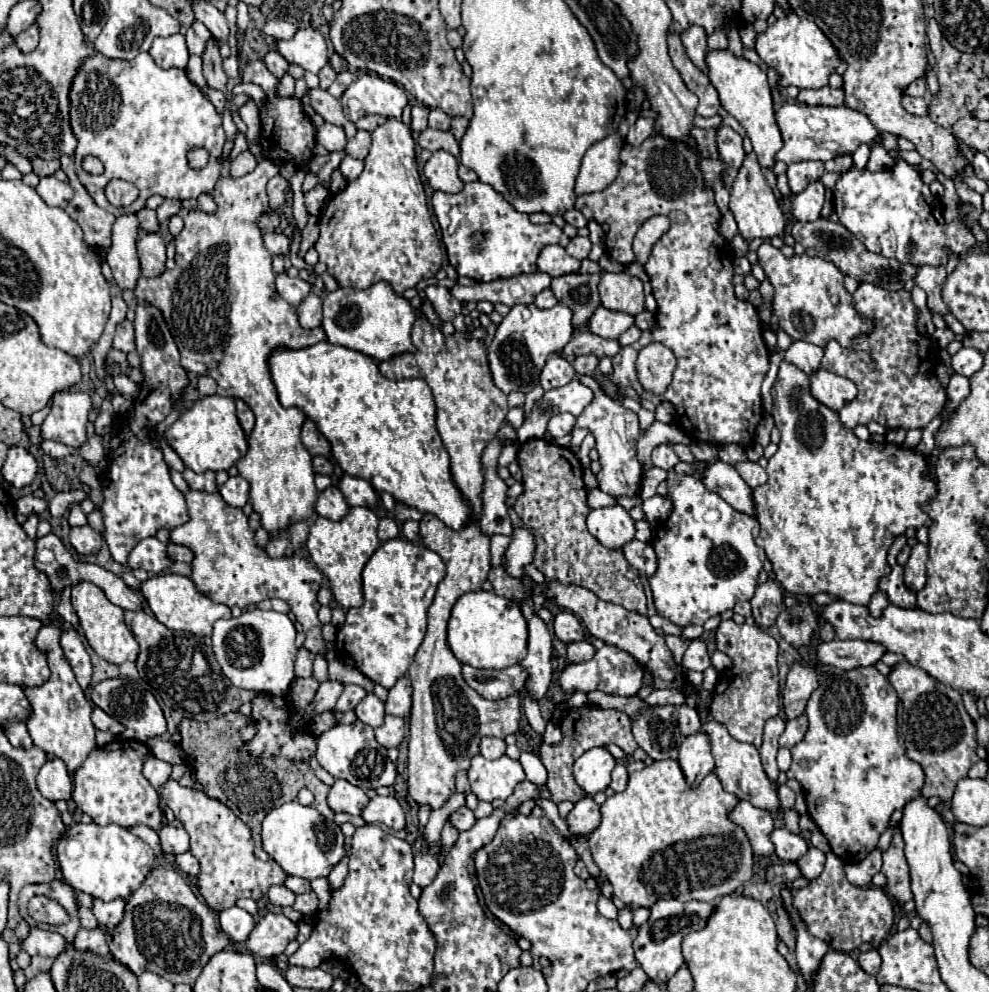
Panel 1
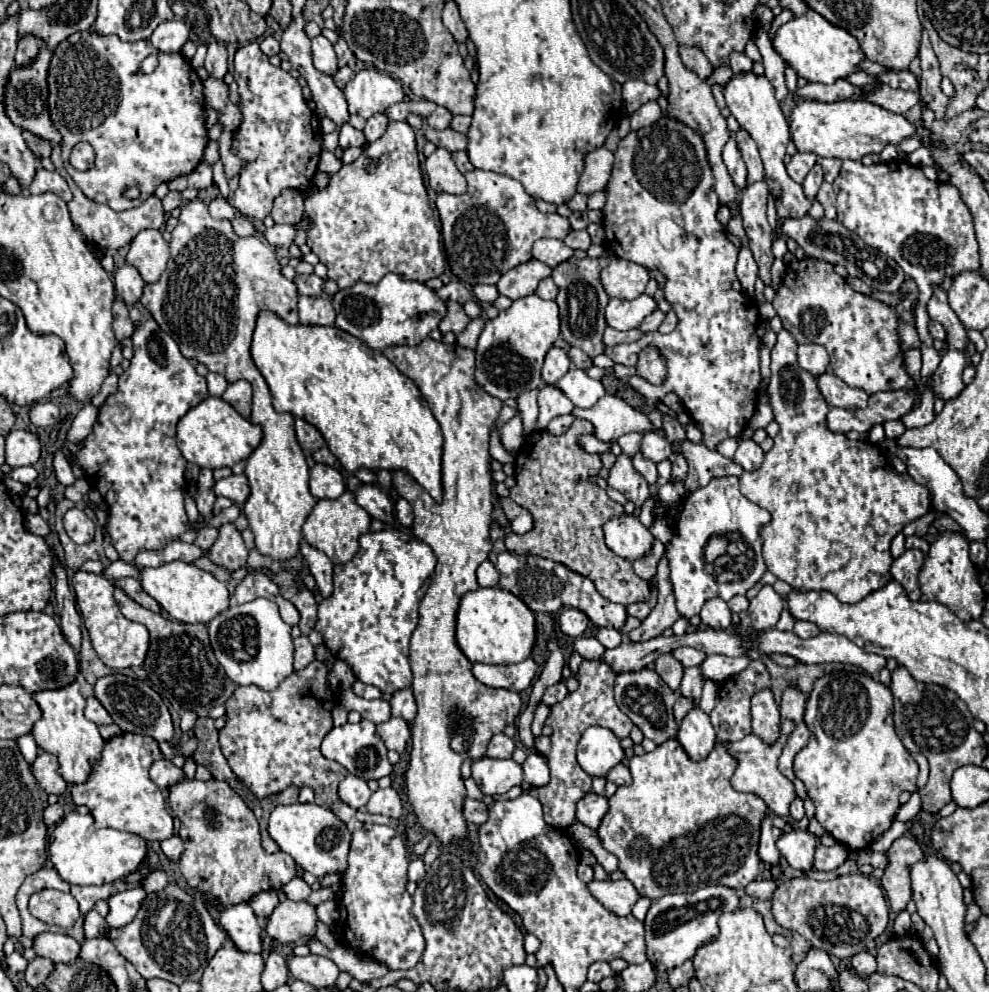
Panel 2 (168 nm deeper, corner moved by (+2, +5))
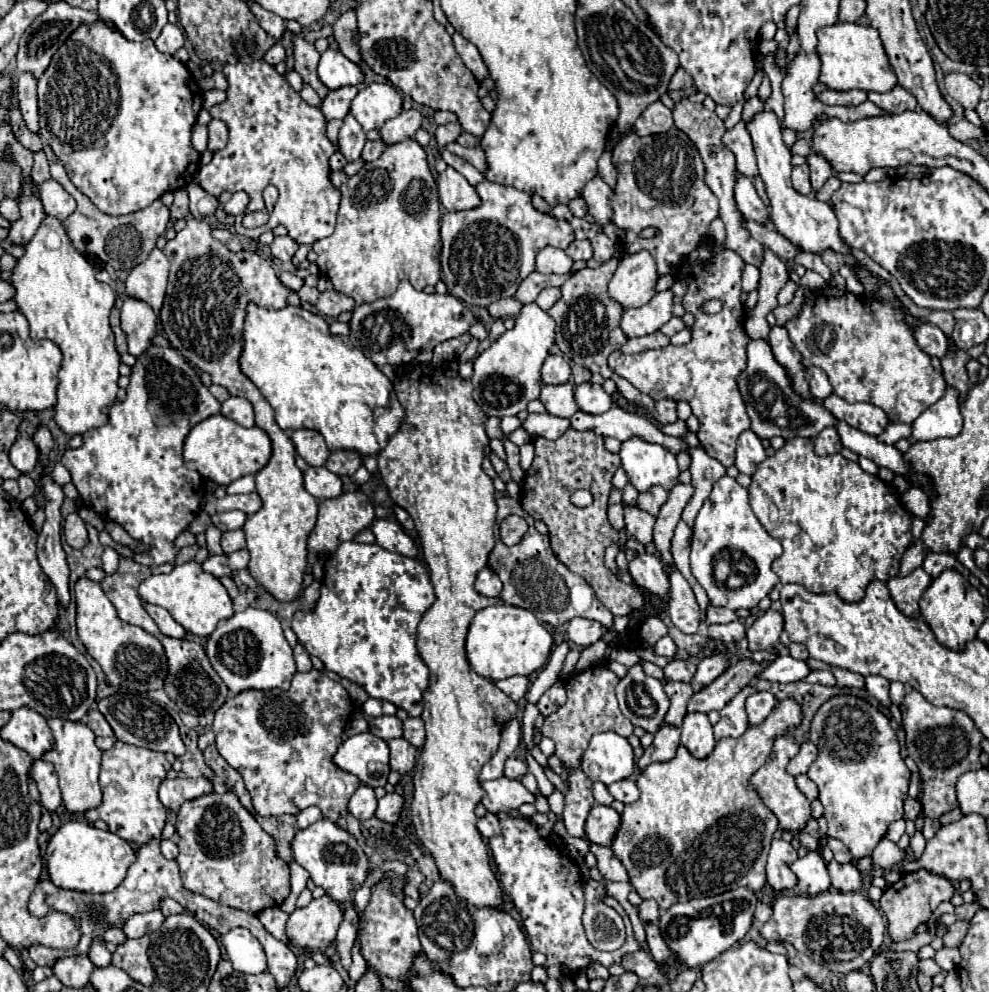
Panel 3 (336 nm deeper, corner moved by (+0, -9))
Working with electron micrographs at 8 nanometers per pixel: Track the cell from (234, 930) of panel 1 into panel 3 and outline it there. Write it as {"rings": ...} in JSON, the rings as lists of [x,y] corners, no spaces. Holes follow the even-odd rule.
{"rings":[[[233,928],[223,936],[223,946],[237,972],[259,974],[267,970],[261,942],[247,928]]]}

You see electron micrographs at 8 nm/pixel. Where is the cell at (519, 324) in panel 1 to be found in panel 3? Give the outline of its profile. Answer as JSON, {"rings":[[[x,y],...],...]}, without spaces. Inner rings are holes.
{"rings":[[[535,302],[523,306],[515,320],[515,328],[507,330],[473,362],[473,400],[487,416],[517,416],[527,404],[539,398],[541,366],[555,344],[555,322]]]}

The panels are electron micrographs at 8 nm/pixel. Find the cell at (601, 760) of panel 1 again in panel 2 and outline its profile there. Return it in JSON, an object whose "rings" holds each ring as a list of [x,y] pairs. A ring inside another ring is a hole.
{"rings":[[[591,726],[579,740],[577,762],[589,774],[603,778],[607,772],[623,760],[625,752],[619,744],[619,738],[601,726]]]}

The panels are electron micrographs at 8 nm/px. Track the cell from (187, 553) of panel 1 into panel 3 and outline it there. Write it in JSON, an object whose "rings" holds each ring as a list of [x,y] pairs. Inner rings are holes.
{"rings":[[[243,530],[223,532],[223,536],[221,536],[221,546],[223,546],[225,554],[231,554],[231,552],[237,552],[237,550],[245,548],[245,534],[243,534]]]}

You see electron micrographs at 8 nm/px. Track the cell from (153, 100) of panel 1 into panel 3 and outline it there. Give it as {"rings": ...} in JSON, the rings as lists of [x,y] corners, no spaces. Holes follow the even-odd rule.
{"rings":[[[97,20],[91,24],[81,24],[55,52],[55,56],[51,58],[49,68],[43,72],[43,76],[37,82],[37,90],[39,90],[39,136],[47,140],[47,144],[51,146],[53,154],[63,162],[71,182],[105,214],[111,216],[121,216],[121,214],[131,214],[137,212],[145,206],[149,206],[153,200],[161,198],[161,194],[165,194],[167,190],[177,190],[185,184],[189,184],[197,172],[199,166],[199,154],[191,148],[191,128],[197,120],[197,114],[203,106],[203,90],[199,88],[197,80],[193,78],[193,74],[187,70],[185,64],[181,64],[177,58],[167,56],[163,52],[159,52],[155,48],[155,44],[151,40],[143,40],[143,42],[131,42],[127,40],[121,32],[115,32],[115,28],[111,28],[111,24],[107,24],[105,20]]]}

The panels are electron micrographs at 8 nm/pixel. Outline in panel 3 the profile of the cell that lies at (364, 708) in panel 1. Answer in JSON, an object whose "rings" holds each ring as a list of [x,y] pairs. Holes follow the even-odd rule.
{"rings":[[[381,716],[371,722],[371,732],[383,740],[393,740],[403,736],[403,722],[397,716]]]}

